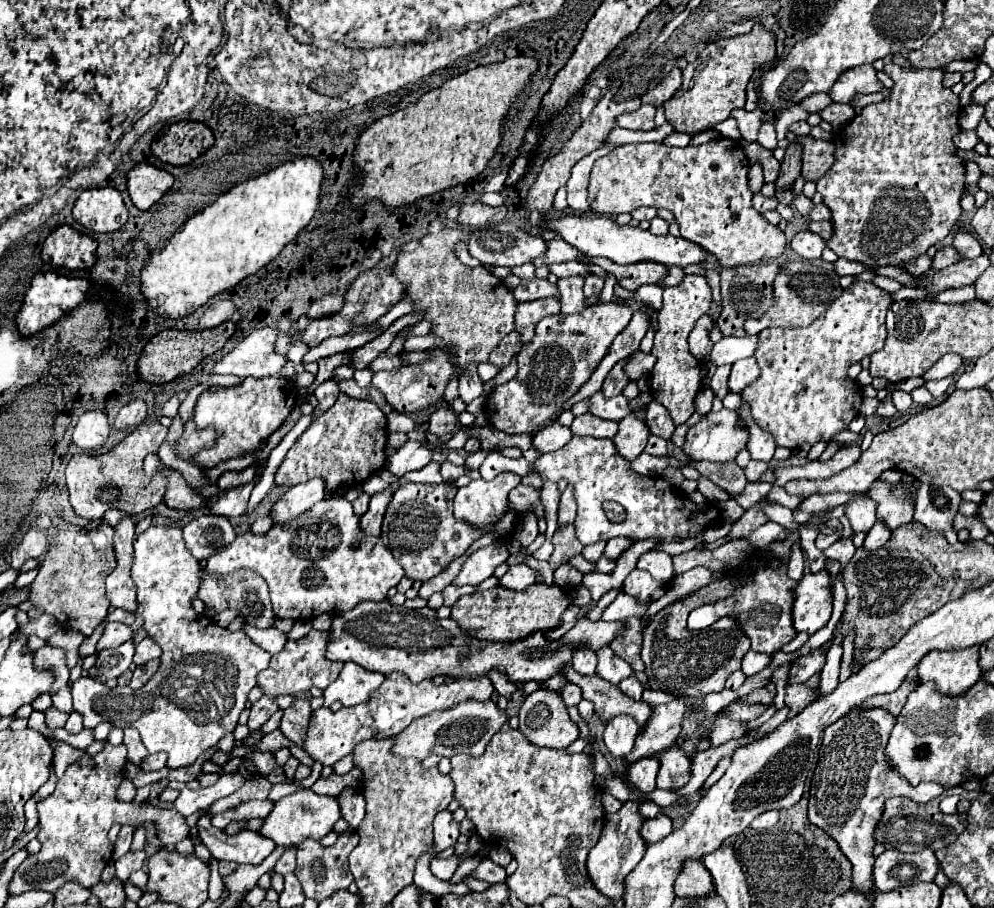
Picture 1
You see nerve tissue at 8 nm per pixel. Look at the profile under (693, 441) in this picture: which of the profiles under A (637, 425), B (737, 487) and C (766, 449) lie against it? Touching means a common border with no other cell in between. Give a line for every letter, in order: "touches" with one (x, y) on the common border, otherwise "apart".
A: apart
B: touches (710, 461)
C: touches (748, 435)

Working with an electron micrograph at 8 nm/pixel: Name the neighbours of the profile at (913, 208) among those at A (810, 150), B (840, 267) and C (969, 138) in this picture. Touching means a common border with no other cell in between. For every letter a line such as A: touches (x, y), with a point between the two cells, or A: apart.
A: touches (831, 164)
B: touches (855, 261)
C: touches (952, 139)

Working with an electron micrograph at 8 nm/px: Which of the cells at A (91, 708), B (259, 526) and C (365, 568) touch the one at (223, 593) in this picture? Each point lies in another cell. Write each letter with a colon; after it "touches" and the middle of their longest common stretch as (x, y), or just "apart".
A: touches (200, 581)
B: apart
C: touches (254, 572)

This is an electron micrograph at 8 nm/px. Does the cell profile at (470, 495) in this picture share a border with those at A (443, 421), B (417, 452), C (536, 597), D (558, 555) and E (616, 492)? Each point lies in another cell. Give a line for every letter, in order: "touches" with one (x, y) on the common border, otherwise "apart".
A: apart
B: apart
C: apart
D: apart
E: touches (500, 473)

